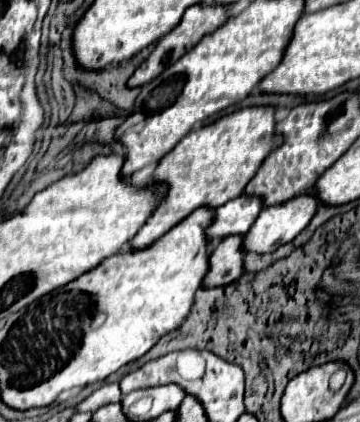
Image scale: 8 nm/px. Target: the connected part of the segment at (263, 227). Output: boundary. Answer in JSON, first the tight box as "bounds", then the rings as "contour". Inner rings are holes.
{"bounds":[243,194,319,254],"contour":[[[301,194],[285,204],[263,208],[251,230],[243,236],[243,250],[255,254],[275,252],[279,246],[291,242],[315,216],[319,202],[315,196]]]}

